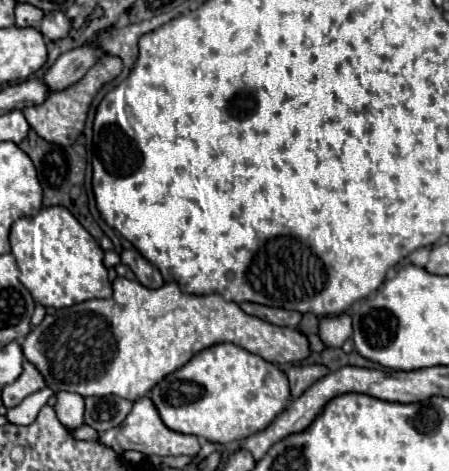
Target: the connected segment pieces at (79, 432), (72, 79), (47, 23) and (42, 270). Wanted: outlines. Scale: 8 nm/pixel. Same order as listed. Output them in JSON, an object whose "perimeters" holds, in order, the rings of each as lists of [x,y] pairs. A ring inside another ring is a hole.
{"perimeters":[[[[79,426],[79,428],[73,428],[73,430],[69,430],[69,434],[73,436],[73,438],[77,438],[77,440],[93,440],[93,438],[97,438],[97,430],[93,430],[91,426]]],[[[81,46],[69,52],[63,52],[55,64],[45,72],[43,84],[47,84],[49,92],[59,92],[75,84],[85,76],[85,72],[97,62],[97,50],[93,46]]],[[[47,12],[43,16],[41,24],[41,34],[49,40],[61,40],[69,34],[71,30],[71,20],[65,12]]],[[[41,208],[35,218],[19,218],[11,226],[9,242],[21,270],[19,280],[37,304],[65,308],[91,298],[111,298],[113,290],[103,266],[103,250],[67,208]]]]}

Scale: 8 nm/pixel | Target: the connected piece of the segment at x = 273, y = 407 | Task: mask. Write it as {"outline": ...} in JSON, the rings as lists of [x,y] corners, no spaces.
{"outline":[[[215,344],[165,376],[149,392],[163,424],[215,444],[231,444],[267,428],[291,400],[287,376],[271,362],[235,344]]]}

